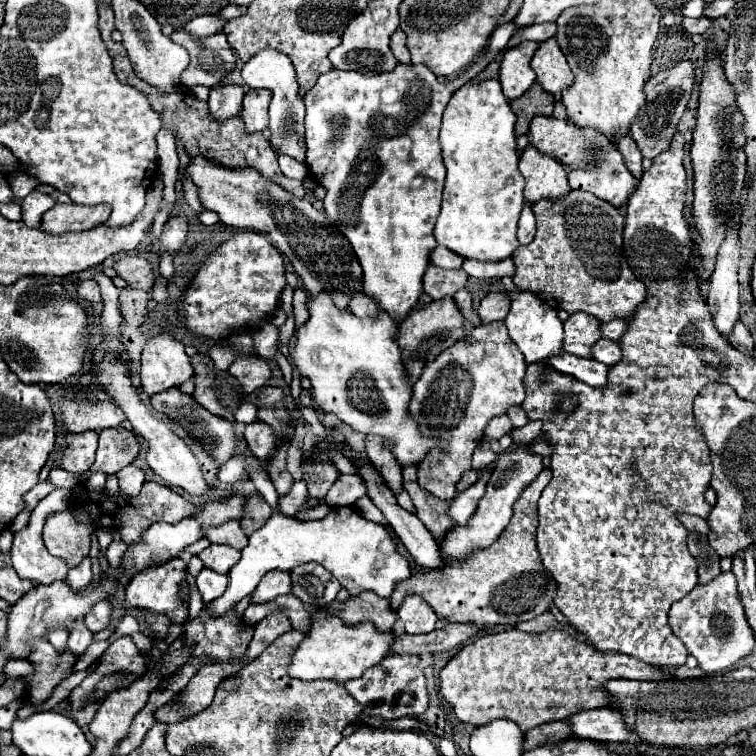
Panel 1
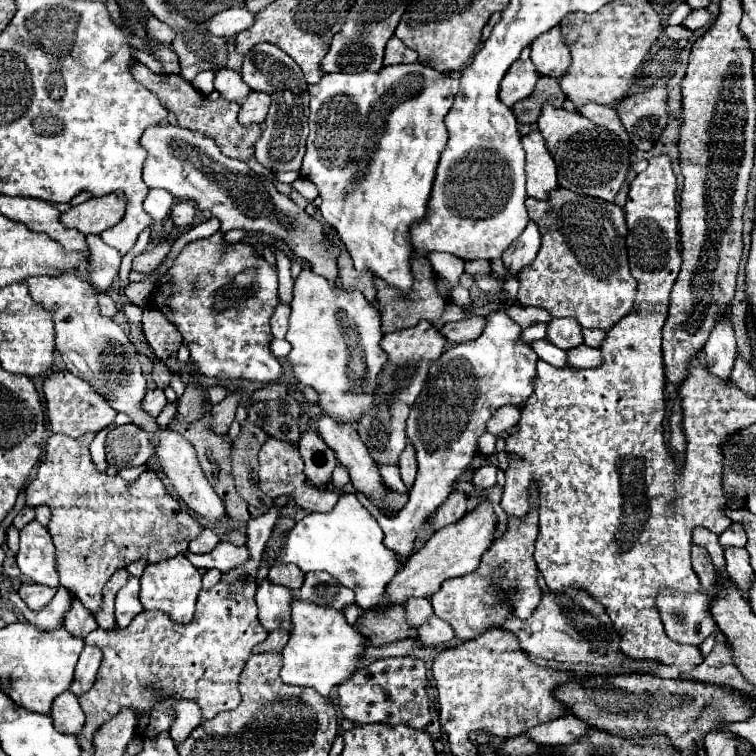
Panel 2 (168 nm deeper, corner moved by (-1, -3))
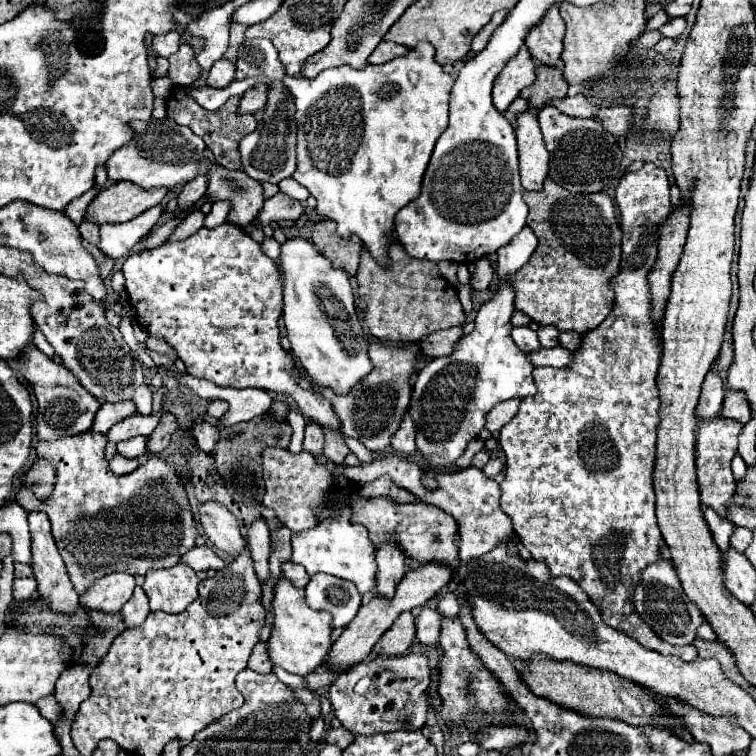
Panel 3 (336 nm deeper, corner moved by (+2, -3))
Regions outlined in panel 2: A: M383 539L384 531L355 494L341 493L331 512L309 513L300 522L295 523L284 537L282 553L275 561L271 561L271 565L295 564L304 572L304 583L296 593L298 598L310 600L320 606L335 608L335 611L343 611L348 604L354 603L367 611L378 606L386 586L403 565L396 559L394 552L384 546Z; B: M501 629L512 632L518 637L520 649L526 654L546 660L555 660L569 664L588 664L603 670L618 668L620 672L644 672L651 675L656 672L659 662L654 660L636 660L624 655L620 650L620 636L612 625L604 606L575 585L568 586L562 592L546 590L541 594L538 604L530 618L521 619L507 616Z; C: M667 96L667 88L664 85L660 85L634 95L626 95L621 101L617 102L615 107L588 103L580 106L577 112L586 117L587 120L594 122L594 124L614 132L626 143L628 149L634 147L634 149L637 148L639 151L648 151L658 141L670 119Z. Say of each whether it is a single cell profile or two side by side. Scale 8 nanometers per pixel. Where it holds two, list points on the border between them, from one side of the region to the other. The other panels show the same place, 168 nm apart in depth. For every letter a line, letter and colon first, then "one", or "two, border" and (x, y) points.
A: two, border (304, 574), (309, 571), (318, 570), (330, 573), (353, 591), (355, 602)
B: one
C: two, border (615, 107), (615, 112), (621, 126), (633, 146)

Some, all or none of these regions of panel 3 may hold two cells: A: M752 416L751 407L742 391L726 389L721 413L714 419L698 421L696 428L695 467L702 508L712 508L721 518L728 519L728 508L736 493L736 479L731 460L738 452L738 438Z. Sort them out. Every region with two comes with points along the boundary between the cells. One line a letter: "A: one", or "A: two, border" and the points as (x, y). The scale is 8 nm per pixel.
A: two, border (720, 414), (738, 419), (744, 424)

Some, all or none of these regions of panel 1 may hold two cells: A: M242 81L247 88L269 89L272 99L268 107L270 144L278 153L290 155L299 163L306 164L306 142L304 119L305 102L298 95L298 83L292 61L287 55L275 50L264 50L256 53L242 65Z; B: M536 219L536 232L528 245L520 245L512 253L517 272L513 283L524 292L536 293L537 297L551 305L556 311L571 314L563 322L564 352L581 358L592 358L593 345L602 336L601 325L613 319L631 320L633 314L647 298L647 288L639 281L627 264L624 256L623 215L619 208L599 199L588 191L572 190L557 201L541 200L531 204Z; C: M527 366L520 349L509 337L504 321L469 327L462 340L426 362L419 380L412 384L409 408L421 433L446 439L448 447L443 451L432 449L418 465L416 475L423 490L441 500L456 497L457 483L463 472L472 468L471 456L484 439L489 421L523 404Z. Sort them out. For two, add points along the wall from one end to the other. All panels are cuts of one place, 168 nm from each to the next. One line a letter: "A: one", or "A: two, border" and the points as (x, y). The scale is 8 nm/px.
A: one
B: two, border (571, 314), (578, 311), (588, 312), (602, 322)
C: one

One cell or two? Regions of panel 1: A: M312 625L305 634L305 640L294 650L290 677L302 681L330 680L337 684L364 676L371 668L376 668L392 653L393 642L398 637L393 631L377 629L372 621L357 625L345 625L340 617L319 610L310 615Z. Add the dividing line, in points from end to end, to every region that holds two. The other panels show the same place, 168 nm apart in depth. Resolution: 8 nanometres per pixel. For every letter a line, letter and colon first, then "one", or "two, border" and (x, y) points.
A: one

